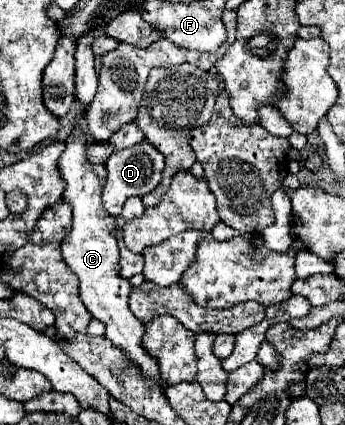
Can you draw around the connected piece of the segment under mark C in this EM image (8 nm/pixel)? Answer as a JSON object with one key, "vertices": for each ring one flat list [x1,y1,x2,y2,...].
{"vertices":[[74,130,74,134,68,136,66,140,66,150,62,152,58,166,60,174,66,180,66,190,64,190,64,200,72,206,72,230,68,238,62,240,62,254,68,264,68,268,78,276,80,280,80,300,88,308,88,312,104,322,106,334,112,342,112,346,120,348,128,360,142,372,144,378,156,382,158,386,166,388,162,376,160,376,160,364,158,360,148,354,142,346,144,338,144,324,132,314,128,306,128,298,132,292,132,284,128,278,122,278,118,274,118,242,116,242,116,220,104,210,100,194,104,188,104,178,106,178,106,168,90,164,86,160,86,134,80,130]]}

